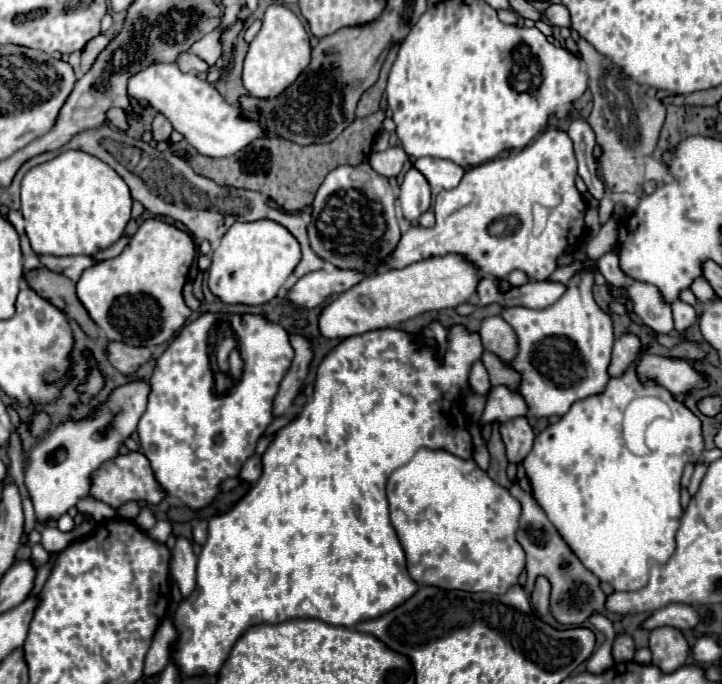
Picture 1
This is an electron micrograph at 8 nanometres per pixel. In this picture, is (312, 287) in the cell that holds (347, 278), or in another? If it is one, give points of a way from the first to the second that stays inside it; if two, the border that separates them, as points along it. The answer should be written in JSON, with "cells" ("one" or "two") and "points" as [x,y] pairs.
{"cells":"one","points":[[314,284]]}

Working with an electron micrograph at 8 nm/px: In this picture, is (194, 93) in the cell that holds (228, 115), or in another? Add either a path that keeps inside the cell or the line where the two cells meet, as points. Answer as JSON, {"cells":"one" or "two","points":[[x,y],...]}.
{"cells":"one","points":[[212,108]]}

